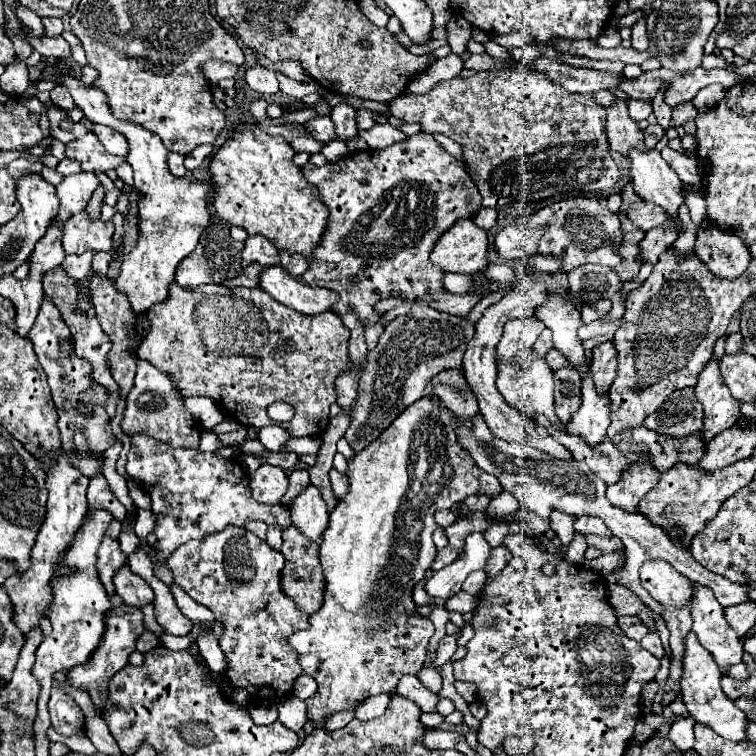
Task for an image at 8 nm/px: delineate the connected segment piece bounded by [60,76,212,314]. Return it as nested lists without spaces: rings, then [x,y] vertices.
[[[72,76],[60,78],[60,84],[68,88],[76,106],[84,112],[84,116],[90,122],[114,128],[130,144],[126,160],[134,168],[134,186],[144,194],[144,198],[138,202],[140,238],[134,250],[122,258],[122,270],[120,276],[116,278],[116,290],[120,294],[126,294],[134,314],[144,314],[152,304],[158,304],[168,298],[168,286],[174,282],[176,266],[196,248],[202,230],[210,224],[206,198],[212,196],[212,184],[210,182],[194,184],[184,178],[172,176],[166,164],[168,150],[158,138],[158,134],[146,130],[136,122],[112,116],[106,94],[94,84],[84,84],[82,80]]]

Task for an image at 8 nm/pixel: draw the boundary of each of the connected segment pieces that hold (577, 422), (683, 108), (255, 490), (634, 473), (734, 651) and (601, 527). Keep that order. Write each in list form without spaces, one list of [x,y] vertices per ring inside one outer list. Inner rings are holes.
[[[586,376],[582,380],[582,406],[578,414],[572,416],[566,430],[584,438],[588,446],[598,446],[598,442],[602,442],[606,436],[606,428],[610,426],[608,408],[610,398],[598,396],[592,376]]]
[[[684,102],[684,104],[680,104],[678,108],[672,110],[672,120],[670,122],[672,122],[672,126],[684,126],[686,122],[694,120],[696,114],[698,112],[694,112],[694,106],[690,102]]]
[[[262,464],[254,474],[250,474],[250,488],[254,500],[260,504],[278,504],[288,488],[288,476],[278,466]]]
[[[650,464],[646,466],[632,466],[630,470],[626,470],[622,474],[622,480],[614,486],[608,486],[606,490],[606,496],[610,500],[612,506],[618,506],[622,510],[628,510],[628,512],[634,512],[640,498],[650,490],[654,488],[654,484],[658,482],[660,478],[660,472],[654,470]]]
[[[694,584],[696,594],[690,600],[692,606],[692,618],[694,618],[694,632],[700,640],[700,644],[714,656],[720,670],[728,672],[734,664],[742,660],[744,648],[734,634],[734,630],[728,626],[724,618],[724,608],[714,600],[714,594],[710,594],[710,588]]]
[[[596,516],[576,518],[574,526],[576,526],[576,530],[580,530],[580,532],[588,532],[588,534],[598,534],[598,536],[608,536],[608,538],[612,538],[610,528],[608,528],[600,518],[596,518]]]

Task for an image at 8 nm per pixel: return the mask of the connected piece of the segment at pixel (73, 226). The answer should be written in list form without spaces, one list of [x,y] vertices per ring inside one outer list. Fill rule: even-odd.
[[[80,212],[78,218],[70,218],[64,226],[62,248],[66,254],[82,254],[86,250],[108,252],[112,250],[112,222],[104,224],[100,220],[92,222],[86,212]]]

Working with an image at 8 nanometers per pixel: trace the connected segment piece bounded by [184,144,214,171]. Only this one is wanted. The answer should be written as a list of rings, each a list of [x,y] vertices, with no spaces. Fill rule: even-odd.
[[[202,144],[196,147],[187,157],[184,165],[187,170],[193,171],[202,165],[204,160],[212,155],[214,144]]]

